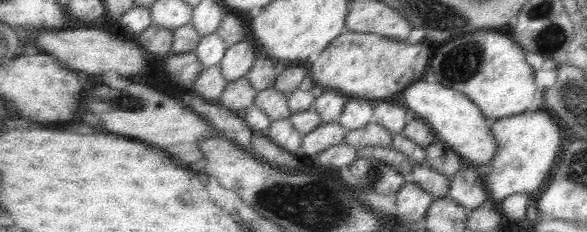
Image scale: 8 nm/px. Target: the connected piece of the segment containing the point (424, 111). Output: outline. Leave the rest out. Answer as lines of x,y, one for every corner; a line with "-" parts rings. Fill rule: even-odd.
425,78
410,84
395,100
397,104
415,112
425,121
445,146
452,148
461,158
473,162
477,168
486,170
496,151
496,140
484,114
463,92
445,88
441,84
429,83

